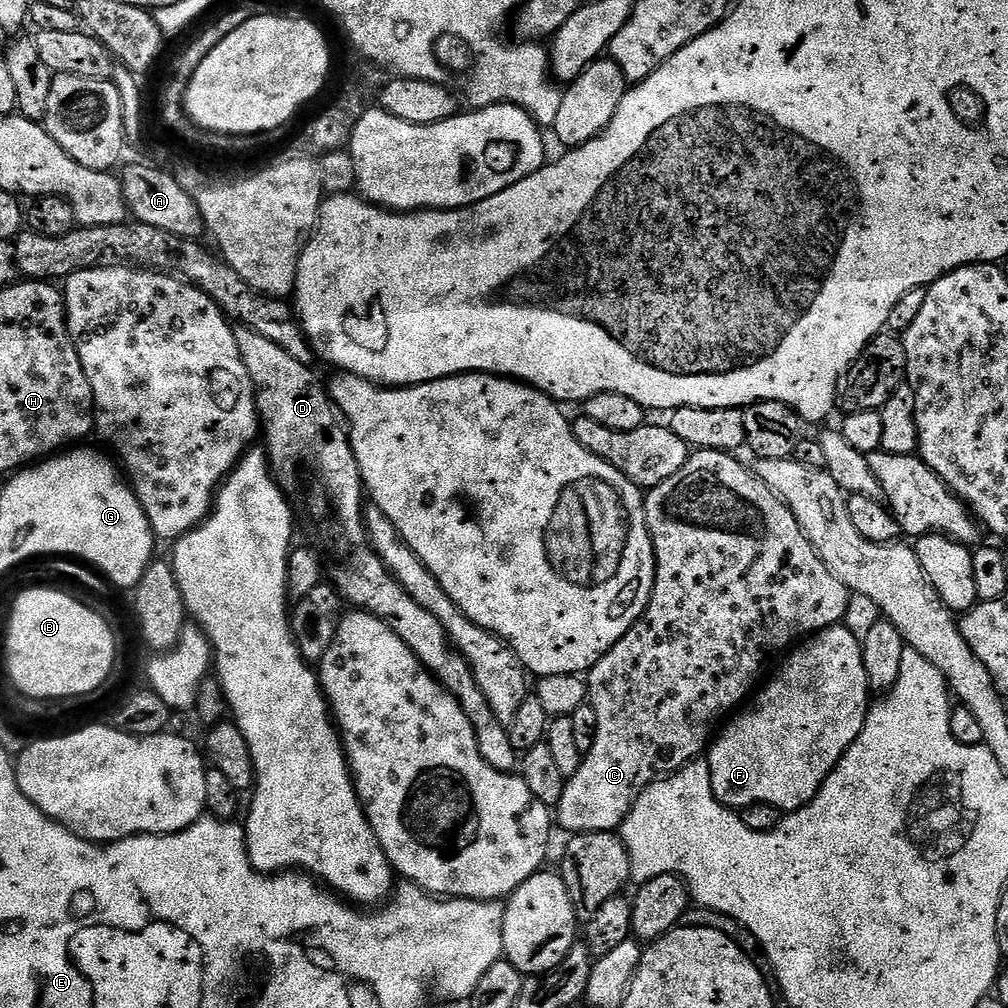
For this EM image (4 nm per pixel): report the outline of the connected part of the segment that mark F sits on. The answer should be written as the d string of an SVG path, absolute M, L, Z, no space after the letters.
M823 628L821 632L797 643L787 653L786 659L788 661L780 676L774 677L768 685L765 683L755 693L751 703L719 729L707 749L712 795L733 810L769 804L787 814L809 804L834 766L838 766L842 754L850 750L854 738L862 734L862 726L868 717L870 689L866 678L866 662L862 662L862 642L848 628Z

